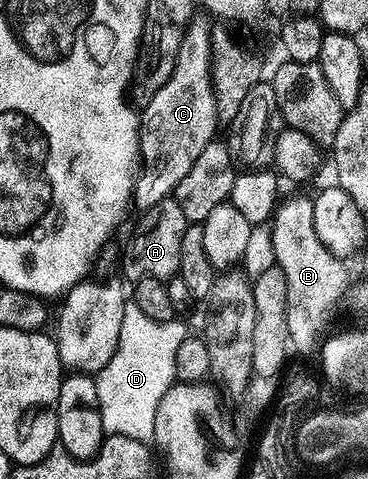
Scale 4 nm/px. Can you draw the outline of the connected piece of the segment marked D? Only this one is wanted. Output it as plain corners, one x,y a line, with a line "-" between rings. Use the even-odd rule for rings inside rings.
131,299
125,300
122,331
118,335
118,347
114,351
114,359
110,359
110,363
106,363
106,367
102,367
100,372
95,374
105,434
126,435
130,439
138,439
145,443
153,440
154,415
158,411
158,403
162,395
166,395
166,391
172,388
176,381
174,355
178,355
178,347
182,347
182,343
190,336
190,329
187,329
182,321
180,319
155,321
147,317

